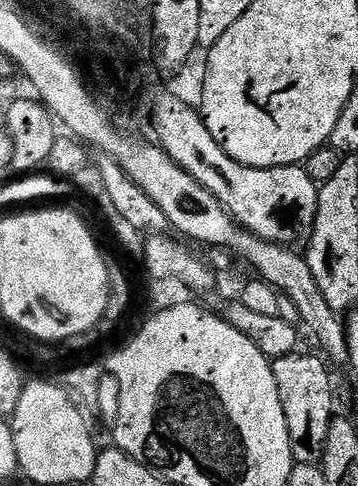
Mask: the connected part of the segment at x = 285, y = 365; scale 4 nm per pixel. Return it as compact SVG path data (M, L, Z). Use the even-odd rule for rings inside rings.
M298 355L281 356L280 359L273 361L272 367L276 390L280 396L280 406L288 422L292 460L295 465L317 465L322 459L324 442L330 429L331 419L335 415L334 392L330 389L330 372L326 369L327 361L321 355L318 355L319 357Z

